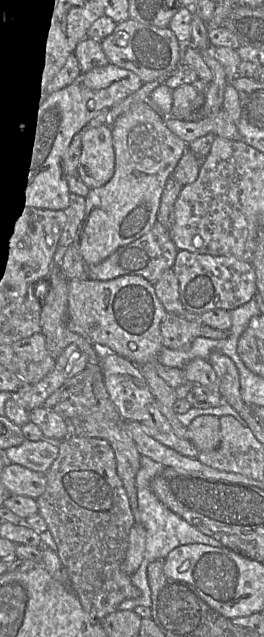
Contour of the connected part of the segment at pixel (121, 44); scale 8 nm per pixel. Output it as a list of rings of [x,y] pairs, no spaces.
[[[131,18],[117,23],[114,31],[101,41],[101,46],[111,64],[135,73],[143,83],[166,79],[173,73],[181,62],[183,48],[168,27],[144,25]]]

